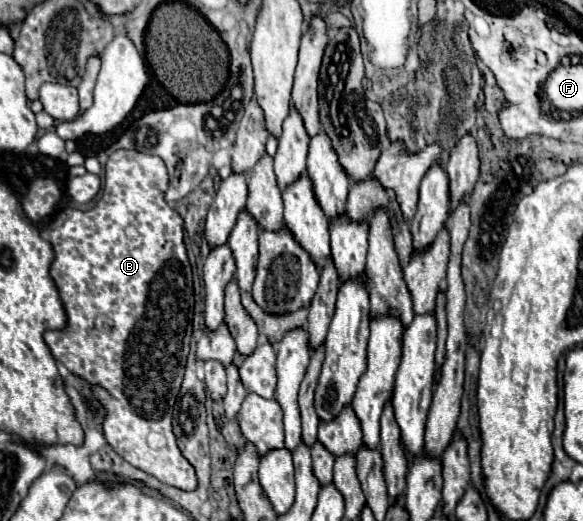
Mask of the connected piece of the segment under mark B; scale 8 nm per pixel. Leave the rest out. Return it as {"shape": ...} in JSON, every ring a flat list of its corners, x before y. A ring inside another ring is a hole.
{"shape":[[117,150,109,156,105,166,105,190,97,206,89,212,67,207,45,230,41,230,41,236,49,240,55,250,51,276,67,312,67,328,61,332,47,332,45,342,53,358,63,362,71,374,89,382,93,388,105,390,93,394,107,412,103,434,109,446,125,458,125,462,169,486,195,490,195,470,181,456,171,430,171,412,189,354,193,280,183,242,183,218,163,200,167,184,169,174,159,156,137,150],[97,314,107,314,115,320,115,328,109,334,99,334,95,330,93,320]]}

